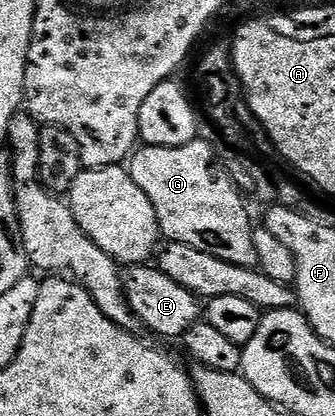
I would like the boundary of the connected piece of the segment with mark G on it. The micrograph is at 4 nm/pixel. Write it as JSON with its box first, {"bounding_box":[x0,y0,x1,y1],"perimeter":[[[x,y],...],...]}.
{"bounding_box":[129,139,258,269],"perimeter":[[[196,139],[182,145],[181,147],[157,147],[156,145],[143,145],[136,148],[135,152],[129,158],[129,172],[133,183],[137,183],[137,187],[141,187],[141,191],[145,191],[145,195],[149,195],[149,203],[153,203],[153,211],[157,211],[157,223],[159,224],[159,232],[167,241],[176,241],[177,243],[185,243],[189,247],[197,247],[197,251],[205,251],[205,255],[213,255],[217,259],[225,259],[225,263],[233,263],[237,267],[245,267],[246,269],[253,269],[258,266],[257,247],[253,247],[253,235],[255,229],[251,225],[251,217],[247,214],[248,202],[245,200],[242,193],[235,188],[235,182],[231,180],[230,176],[219,174],[220,166],[217,164],[217,153],[211,150],[211,145],[202,139]]]}

